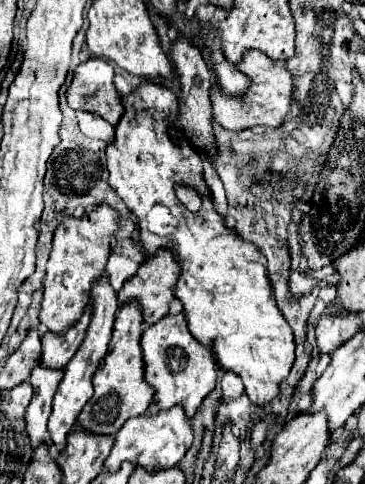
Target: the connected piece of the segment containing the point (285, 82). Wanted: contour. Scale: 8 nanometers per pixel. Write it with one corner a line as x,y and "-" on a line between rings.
248,49
242,59
236,63
238,71
244,71
250,77
250,87
244,91
242,97
230,97
222,93
216,81
212,81
210,89
210,101
212,101
212,117
218,121
222,127
232,129
232,131
242,131
254,125
264,125
264,127
278,127
286,115
290,113
290,103
292,103
292,75
286,71
286,67
274,59
268,59
262,51
258,49

